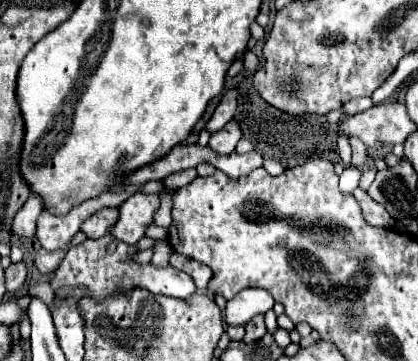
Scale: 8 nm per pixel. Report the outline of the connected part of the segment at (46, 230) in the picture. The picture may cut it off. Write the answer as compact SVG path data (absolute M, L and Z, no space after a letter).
M127 185L121 193L103 193L97 199L89 199L79 207L73 207L67 215L51 215L49 211L41 211L37 219L37 241L43 249L69 249L71 237L81 229L81 223L89 219L95 211L103 207L119 207L127 197L141 191L141 185Z

